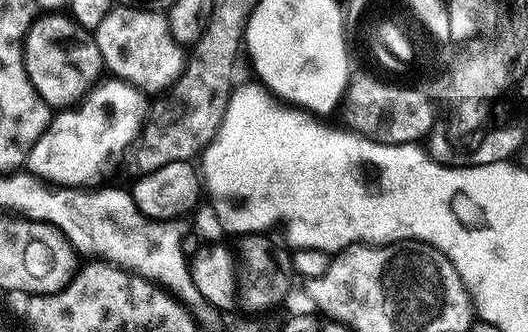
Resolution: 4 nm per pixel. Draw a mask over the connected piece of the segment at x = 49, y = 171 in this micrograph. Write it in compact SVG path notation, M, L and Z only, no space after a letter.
M105 79L84 97L79 106L57 111L53 115L42 138L38 138L38 142L34 142L30 150L26 165L27 171L49 185L62 188L88 188L99 185L103 181L100 179L107 172L115 170L116 163L124 156L124 151L128 147L129 151L139 141L144 121L150 111L149 101L144 100L147 100L145 93L135 88L134 85L126 83L125 80Z

